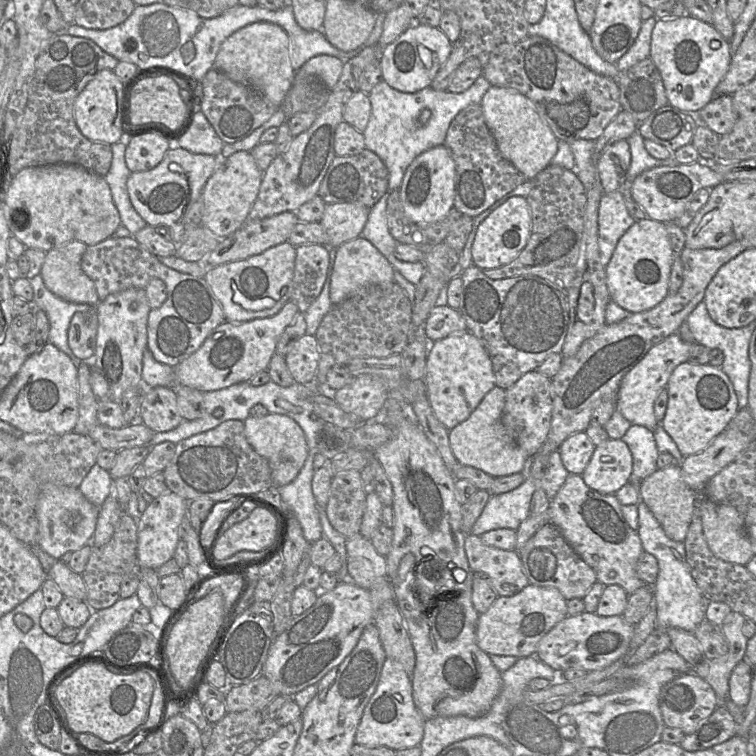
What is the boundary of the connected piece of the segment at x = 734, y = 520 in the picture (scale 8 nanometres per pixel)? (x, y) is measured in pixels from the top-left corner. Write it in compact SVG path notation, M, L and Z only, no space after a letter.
M698 493L697 509L702 519L705 539L711 552L719 559L746 565L754 556L749 538L746 533L743 515L733 506L712 502Z

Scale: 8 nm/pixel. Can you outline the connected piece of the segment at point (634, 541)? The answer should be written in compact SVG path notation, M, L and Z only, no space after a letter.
M569 474L550 500L548 515L549 521L559 529L572 549L594 570L598 582L605 586L619 585L628 595L645 585L636 574L636 563L644 551L642 543L638 532L626 522L615 494L601 494L589 488L581 475Z

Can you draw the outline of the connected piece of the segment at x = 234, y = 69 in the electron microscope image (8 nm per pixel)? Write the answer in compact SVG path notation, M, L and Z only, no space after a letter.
M271 22L251 23L230 35L221 44L213 67L234 82L257 90L276 106L281 105L296 72L291 65L289 37L281 26Z

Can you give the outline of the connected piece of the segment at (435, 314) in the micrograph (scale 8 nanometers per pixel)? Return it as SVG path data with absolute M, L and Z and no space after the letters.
M435 305L430 310L423 326L423 332L431 341L465 330L467 330L467 326L462 314L448 305Z

